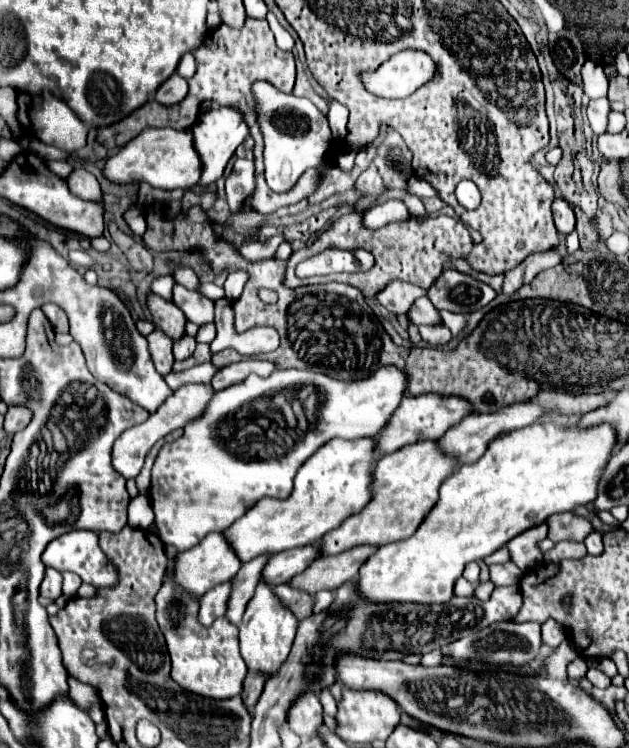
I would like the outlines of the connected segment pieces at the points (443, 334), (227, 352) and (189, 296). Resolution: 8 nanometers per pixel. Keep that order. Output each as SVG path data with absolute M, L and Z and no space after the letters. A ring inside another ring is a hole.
M438 323L438 325L422 325L420 327L420 335L430 345L444 345L452 337L450 329L446 325L442 325L442 323Z
M224 349L224 351L220 351L220 353L216 353L216 355L212 357L212 363L214 363L216 367L226 367L226 365L236 363L236 361L242 361L242 359L244 359L244 355L240 355L238 351L234 351L234 349Z
M178 283L174 285L174 303L184 311L186 319L196 325L206 325L214 321L214 301L200 293L188 291Z

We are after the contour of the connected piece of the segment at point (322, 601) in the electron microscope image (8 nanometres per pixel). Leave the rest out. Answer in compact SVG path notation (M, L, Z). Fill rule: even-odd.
M320 591L320 593L316 595L314 613L318 613L318 611L322 611L322 609L330 607L330 603L332 603L332 601L334 601L334 593L332 593L332 591Z

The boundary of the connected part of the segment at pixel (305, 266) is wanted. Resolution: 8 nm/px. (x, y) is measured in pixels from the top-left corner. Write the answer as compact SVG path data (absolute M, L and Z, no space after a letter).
M326 249L324 253L302 261L296 267L298 277L312 275L330 275L330 273L358 273L368 271L374 265L374 255L364 249L356 249L354 253L342 249Z

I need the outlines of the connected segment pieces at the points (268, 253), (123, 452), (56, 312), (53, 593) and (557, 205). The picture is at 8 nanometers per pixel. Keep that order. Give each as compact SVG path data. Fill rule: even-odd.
M278 233L278 235L268 237L266 241L244 243L240 247L240 253L242 253L242 257L248 257L248 259L270 259L270 257L274 257L274 253L282 241L284 241L284 235Z
M200 383L200 385L182 385L180 389L176 389L160 407L158 411L154 411L144 423L140 425L134 425L130 429L126 429L114 443L114 451L112 451L112 465L118 469L118 473L122 473L126 479L134 479L142 465L144 465L144 457L146 453L152 449L152 445L156 441L160 441L162 437L166 437L170 431L178 429L178 427L184 427L186 423L198 419L204 415L204 409L206 405L212 401L214 397L214 389L210 383Z
M47 303L44 304L41 309L43 310L44 314L46 315L52 326L54 326L55 332L69 332L69 322L67 315L60 307L53 303Z
M46 569L44 581L40 585L40 595L56 601L62 595L62 573L58 573L56 569Z
M554 199L552 203L552 213L554 213L554 223L560 229L560 233L572 233L576 219L574 219L574 211L570 207L570 203L566 203L564 199Z

